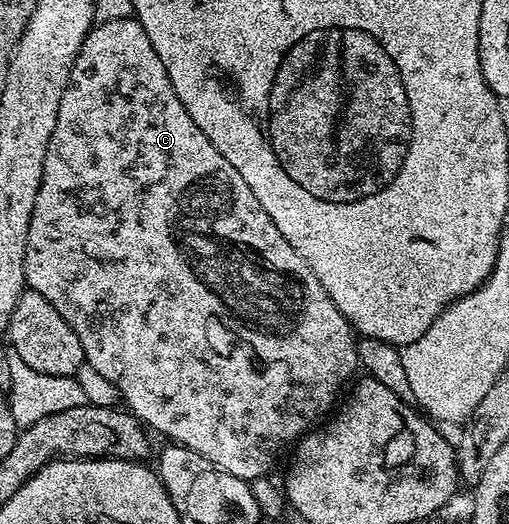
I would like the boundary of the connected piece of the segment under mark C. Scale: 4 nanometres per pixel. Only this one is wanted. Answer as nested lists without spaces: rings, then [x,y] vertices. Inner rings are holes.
[[[134,17],[105,19],[97,22],[89,31],[88,36],[84,38],[82,49],[76,54],[76,60],[72,66],[72,78],[58,105],[54,133],[48,142],[46,161],[42,165],[42,181],[38,189],[38,197],[34,201],[34,213],[30,217],[29,237],[25,253],[25,281],[31,290],[42,293],[42,297],[46,297],[46,301],[50,301],[50,305],[54,305],[54,309],[58,309],[58,313],[62,313],[62,317],[68,322],[70,329],[74,329],[74,333],[78,333],[78,341],[82,341],[84,362],[89,363],[94,369],[98,369],[98,373],[102,373],[102,377],[114,381],[123,406],[131,411],[144,424],[145,428],[151,429],[153,432],[156,430],[160,435],[169,435],[172,438],[169,440],[173,444],[188,447],[194,453],[209,459],[218,469],[239,479],[255,481],[255,479],[262,478],[275,465],[276,458],[283,453],[284,447],[291,448],[309,428],[319,424],[333,410],[340,386],[355,371],[358,371],[356,362],[357,336],[354,334],[352,326],[348,324],[348,319],[342,317],[342,313],[336,308],[334,301],[330,301],[330,297],[326,293],[326,289],[322,289],[318,277],[314,277],[314,273],[310,273],[310,265],[306,265],[306,261],[302,261],[302,257],[298,257],[298,253],[294,253],[294,249],[290,249],[290,241],[286,241],[286,237],[282,237],[282,233],[278,233],[278,225],[274,225],[274,221],[270,221],[266,209],[262,209],[262,205],[258,205],[258,197],[254,197],[254,193],[250,193],[250,185],[246,185],[246,181],[242,181],[242,173],[238,173],[238,169],[234,169],[234,165],[230,165],[230,161],[226,161],[226,157],[222,157],[222,153],[218,153],[218,149],[214,149],[214,145],[208,140],[206,133],[202,133],[202,129],[198,129],[198,125],[194,125],[194,117],[190,117],[190,113],[186,113],[186,105],[182,105],[182,101],[178,101],[178,93],[174,93],[174,85],[170,85],[166,65],[162,65],[158,53],[154,53],[154,45],[150,45],[150,37],[146,37],[146,29],[142,29],[142,25]]]

